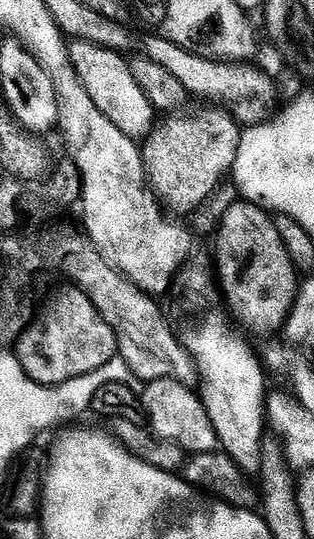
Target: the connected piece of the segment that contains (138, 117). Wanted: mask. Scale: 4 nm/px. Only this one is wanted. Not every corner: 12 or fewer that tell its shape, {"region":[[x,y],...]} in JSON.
{"region":[[70,41],[71,64],[95,108],[144,139],[155,111],[116,49]]}

